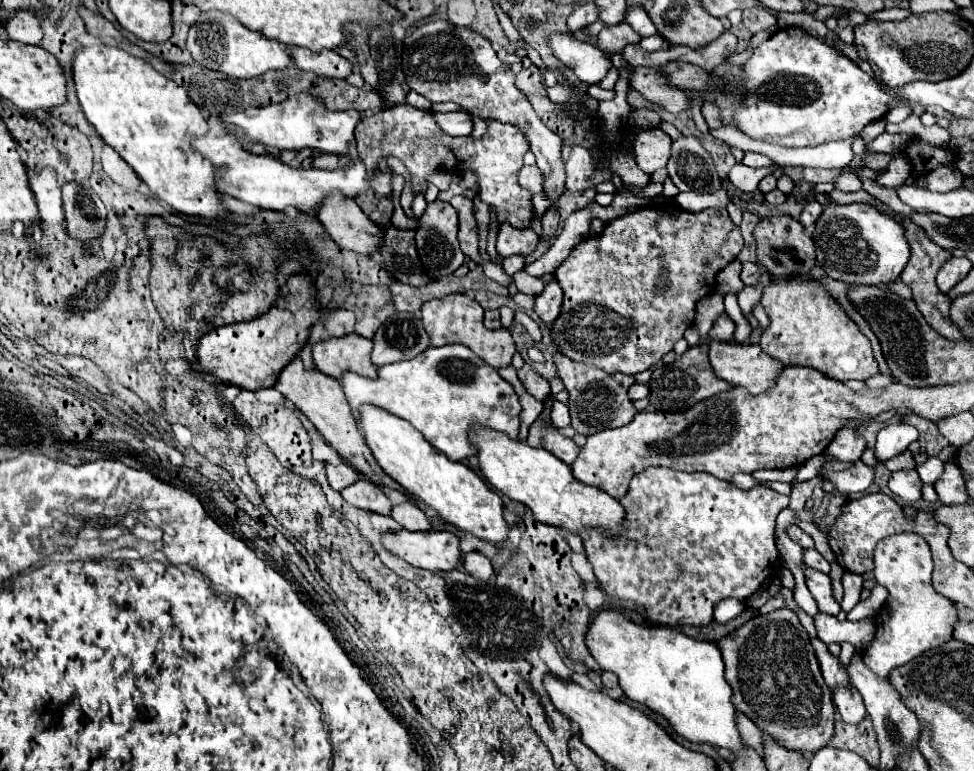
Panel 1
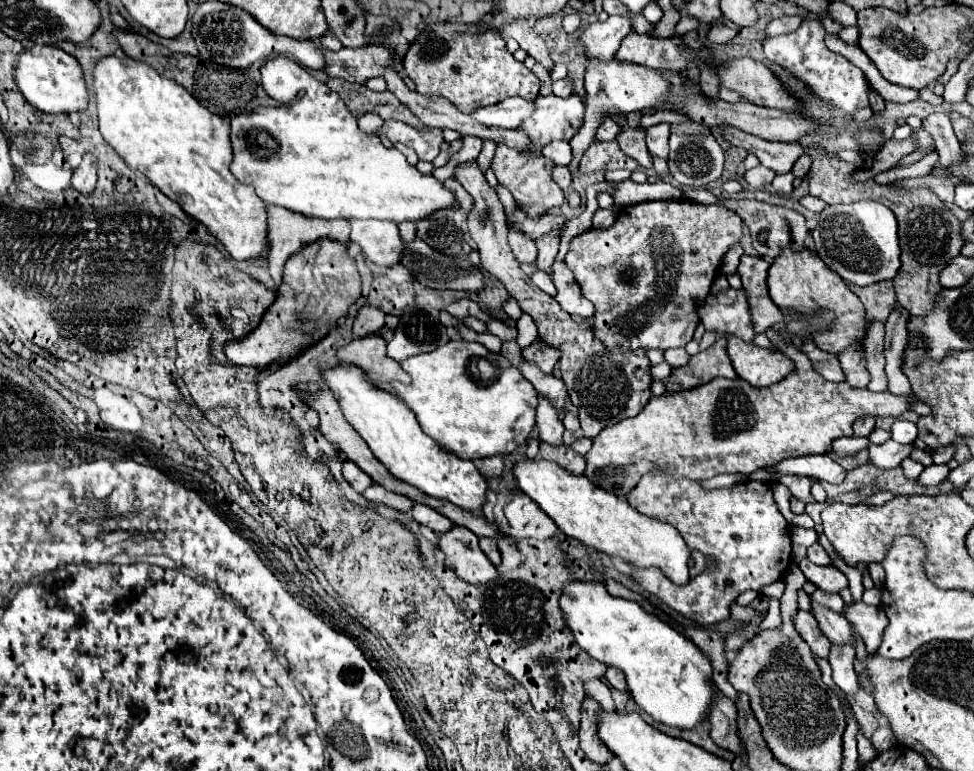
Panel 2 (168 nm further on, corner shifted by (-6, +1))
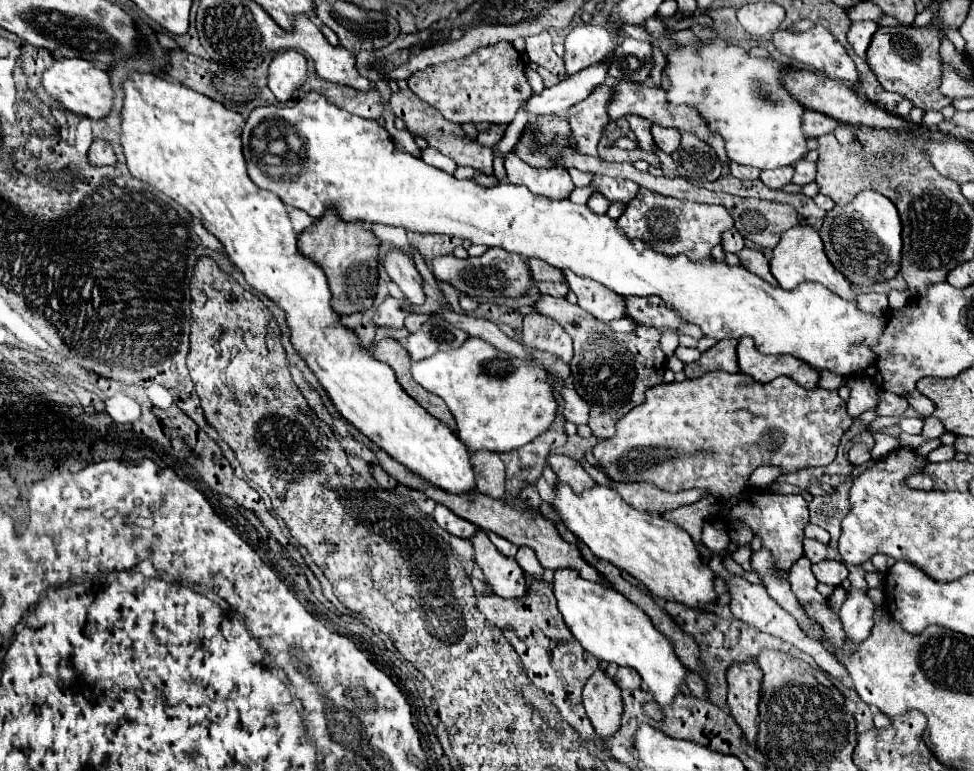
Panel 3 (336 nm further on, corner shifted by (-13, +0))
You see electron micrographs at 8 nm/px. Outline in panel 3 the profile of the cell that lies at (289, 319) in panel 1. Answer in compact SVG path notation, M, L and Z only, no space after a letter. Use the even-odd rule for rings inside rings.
M325 214L325 218L321 218L321 222L315 222L311 228L307 228L301 236L299 236L299 252L313 260L327 276L329 288L331 288L331 306L337 314L353 314L353 312L365 312L367 308L373 306L373 298L375 298L375 288L377 288L377 238L365 230L363 222L341 222L341 218L337 218L337 214Z

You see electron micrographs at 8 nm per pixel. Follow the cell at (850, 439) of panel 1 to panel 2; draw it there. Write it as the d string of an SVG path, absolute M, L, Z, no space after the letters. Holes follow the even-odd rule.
M858 417L854 421L854 435L858 435L858 437L870 435L872 429L874 429L874 417Z

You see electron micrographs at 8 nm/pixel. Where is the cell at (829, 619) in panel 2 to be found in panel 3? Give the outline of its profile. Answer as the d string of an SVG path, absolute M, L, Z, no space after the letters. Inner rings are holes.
M801 556L793 566L791 566L791 570L789 570L789 584L791 584L791 590L793 590L793 594L805 604L805 606L809 606L809 604L823 604L823 606L827 606L829 602L827 602L827 598L825 596L821 596L819 592L817 592L817 578L813 576L813 572L811 572L811 562L809 562L809 558L805 558L805 556Z

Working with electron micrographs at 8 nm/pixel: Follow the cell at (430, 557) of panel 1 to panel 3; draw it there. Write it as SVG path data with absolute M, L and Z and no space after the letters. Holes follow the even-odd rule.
M477 530L477 534L471 536L471 544L473 544L473 550L475 550L475 558L473 560L483 570L483 576L485 576L487 584L491 586L491 590L495 594L499 594L501 598L523 598L525 596L525 590L527 590L527 584L525 584L525 576L523 576L523 570L519 568L519 564L513 558L503 556L491 544L491 540L485 534L485 530Z

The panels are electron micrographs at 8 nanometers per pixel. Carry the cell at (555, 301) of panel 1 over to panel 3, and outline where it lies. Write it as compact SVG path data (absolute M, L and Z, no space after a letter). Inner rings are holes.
M565 270L563 274L565 274L565 280L569 282L569 288L577 296L577 304L583 310L587 310L589 314L593 314L597 320L609 322L609 320L615 320L615 318L623 316L625 304L609 288L601 286L599 282L595 282L591 278L577 276L571 270Z

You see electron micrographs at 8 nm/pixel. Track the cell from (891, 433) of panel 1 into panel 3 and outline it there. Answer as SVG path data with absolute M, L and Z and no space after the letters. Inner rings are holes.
M901 418L899 428L901 432L907 432L907 434L921 434L923 418Z

